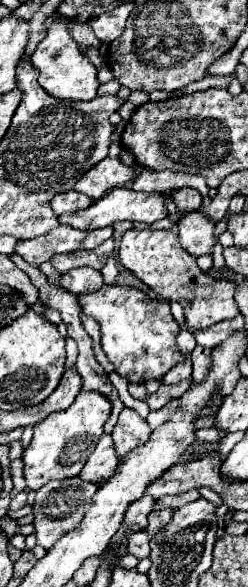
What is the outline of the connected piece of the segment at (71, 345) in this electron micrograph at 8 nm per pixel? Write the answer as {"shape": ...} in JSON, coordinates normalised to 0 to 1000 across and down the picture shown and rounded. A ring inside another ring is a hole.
{"shape":[[[282,574],[266,578],[266,618],[262,629],[278,629],[282,625],[298,625],[306,618],[306,610],[315,606],[315,593],[310,584]]]}

